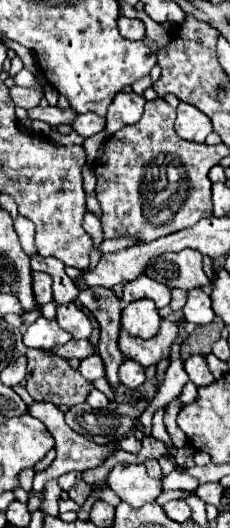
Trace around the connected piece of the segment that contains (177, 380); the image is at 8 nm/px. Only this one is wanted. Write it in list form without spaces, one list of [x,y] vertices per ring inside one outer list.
[[[182,318],[177,322],[179,327],[179,334],[171,346],[170,363],[165,373],[164,381],[158,388],[154,398],[150,401],[149,406],[145,412],[140,416],[139,420],[143,426],[143,433],[146,436],[151,436],[152,417],[155,410],[165,408],[171,400],[176,398],[182,391],[183,386],[189,381],[188,374],[186,373],[183,361],[180,358],[180,345],[187,338],[188,332],[186,331],[186,321]]]

